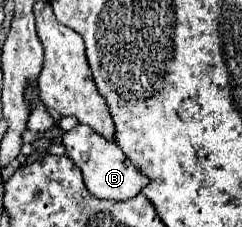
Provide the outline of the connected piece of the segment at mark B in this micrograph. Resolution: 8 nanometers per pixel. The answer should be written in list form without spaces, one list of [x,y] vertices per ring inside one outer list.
[[[78,125],[62,135],[62,143],[66,147],[66,155],[76,163],[76,167],[84,175],[84,185],[90,191],[90,195],[98,199],[112,199],[112,201],[124,201],[140,193],[140,189],[146,185],[146,177],[130,163],[130,159],[124,155],[124,151],[114,143],[106,141],[102,135],[94,133],[88,125]]]

